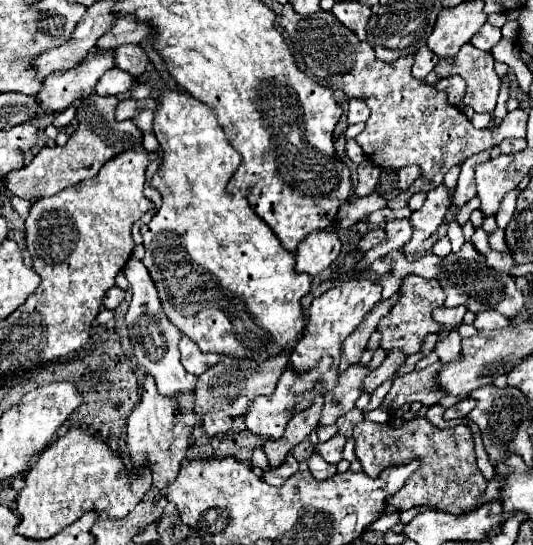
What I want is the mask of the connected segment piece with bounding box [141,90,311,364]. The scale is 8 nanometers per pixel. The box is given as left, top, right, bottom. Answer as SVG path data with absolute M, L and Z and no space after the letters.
M165 90L159 98L159 110L155 112L155 120L153 120L153 130L155 130L155 136L163 148L163 160L161 160L161 166L159 170L155 172L153 176L153 182L151 186L157 188L163 196L163 206L155 212L155 216L151 218L149 224L143 224L141 226L141 236L143 236L143 244L145 244L145 258L143 258L143 264L145 268L149 268L149 274L153 276L153 282L157 284L157 294L159 294L159 300L161 300L161 306L163 306L163 312L165 316L169 316L169 322L173 322L181 334L189 336L199 348L201 352L215 352L215 354L223 354L223 356L233 356L233 358L249 358L249 360L255 360L257 364L281 354L287 346L295 344L301 334L303 334L303 328L305 328L305 310L301 306L301 298L311 290L311 276L305 276L305 274L297 274L295 272L295 254L287 252L279 238L273 234L273 230L251 210L249 202L247 202L247 196L245 192L227 192L227 184L231 180L231 176L235 174L235 170L239 168L241 164L241 156L235 152L235 148L229 144L223 128L219 126L217 122L217 116L213 114L213 110L209 110L209 106L205 106L203 102L191 98L187 92L171 92L171 90Z

